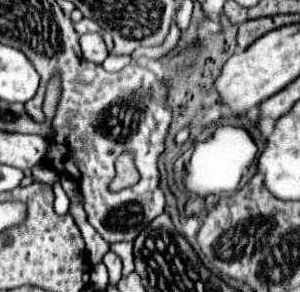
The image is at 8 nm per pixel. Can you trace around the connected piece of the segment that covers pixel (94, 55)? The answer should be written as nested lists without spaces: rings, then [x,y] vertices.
[[[85,33],[81,37],[81,49],[83,49],[83,57],[93,63],[103,63],[107,57],[105,41],[99,33]]]

